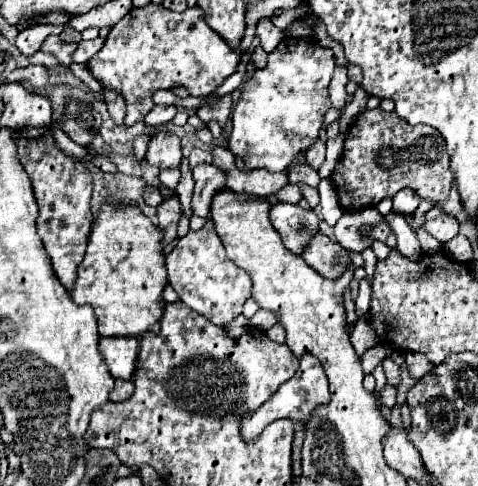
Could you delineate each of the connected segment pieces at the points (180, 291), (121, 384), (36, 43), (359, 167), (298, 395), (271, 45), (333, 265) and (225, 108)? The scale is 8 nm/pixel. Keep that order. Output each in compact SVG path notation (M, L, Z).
M206 222L200 230L190 230L184 238L178 238L174 250L166 256L166 268L168 280L180 300L216 326L224 326L242 314L242 306L250 298L250 276L234 266L226 256L212 222Z
M116 380L116 386L110 394L112 402L122 402L126 398L130 398L130 394L134 392L134 382L132 380Z
M38 24L34 28L26 28L26 30L20 30L18 38L16 38L16 46L22 54L30 56L34 54L36 50L40 50L40 44L46 40L46 36L60 35L63 30L62 26L54 26L47 24Z
M382 108L364 110L346 134L344 152L336 164L332 182L344 210L376 206L382 198L392 198L402 188L412 188L422 198L430 198L438 204L448 196L452 186L450 158L438 130L426 124L412 126L394 112L384 112Z
M304 354L300 358L300 368L296 370L296 373L286 384L282 384L278 388L278 392L274 394L274 398L270 398L264 406L260 406L256 412L248 414L244 420L242 420L242 434L246 440L250 438L256 438L260 434L260 430L270 424L272 420L276 418L290 418L290 420L300 420L300 422L306 422L310 418L310 410L322 402L328 402L330 394L328 394L328 378L324 374L322 364L318 358L314 358L312 354Z
M258 20L256 24L256 38L264 52L272 52L282 42L282 30L278 30L272 20Z
M324 232L312 234L310 242L304 246L302 258L308 266L312 266L318 274L326 278L340 278L340 274L348 268L350 256L348 252L338 244L332 242Z
M224 96L222 102L216 104L214 108L206 108L206 110L202 108L202 110L198 112L198 118L200 118L204 124L208 124L210 120L216 120L222 128L224 128L224 124L226 124L228 116L230 116L230 96Z

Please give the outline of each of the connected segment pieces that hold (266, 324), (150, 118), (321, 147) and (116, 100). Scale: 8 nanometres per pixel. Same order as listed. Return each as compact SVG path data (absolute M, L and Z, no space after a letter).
M258 310L252 318L250 318L250 326L252 328L260 328L260 330L268 330L270 326L274 326L278 320L276 320L276 316L272 314L272 312L268 312L268 310Z
M154 106L146 116L144 116L144 122L152 128L158 128L158 126L164 126L168 124L172 118L176 116L176 106Z
M322 140L314 142L314 146L308 148L308 154L306 154L306 160L308 160L308 166L318 170L322 164L324 164L324 152L326 152L326 144Z
M104 90L104 102L108 106L108 112L110 112L110 118L116 122L116 124L122 124L124 116L126 116L126 104L124 104L124 98L120 94L116 94L114 90Z

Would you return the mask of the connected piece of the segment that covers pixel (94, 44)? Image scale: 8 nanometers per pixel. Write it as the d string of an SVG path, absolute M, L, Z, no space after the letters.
M94 38L94 40L88 40L88 42L80 42L76 52L72 54L72 62L78 62L78 64L86 64L100 48L102 48L104 40L102 38Z

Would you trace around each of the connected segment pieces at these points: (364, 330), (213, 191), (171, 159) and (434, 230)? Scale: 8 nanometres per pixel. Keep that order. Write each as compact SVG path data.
M358 320L356 322L356 326L354 326L352 334L350 334L350 340L356 346L356 350L358 350L360 356L364 354L364 350L368 350L374 344L378 344L376 334L374 334L374 330L370 330L370 324L366 320Z
M198 164L192 170L194 174L194 196L192 196L192 210L196 216L206 218L210 214L212 198L226 188L226 172L214 164Z
M156 132L152 136L152 142L148 144L146 152L146 162L158 168L178 168L182 162L182 152L180 152L180 138L174 136L172 132Z
M442 212L438 218L426 222L426 230L442 244L452 240L458 234L458 220L446 212Z

